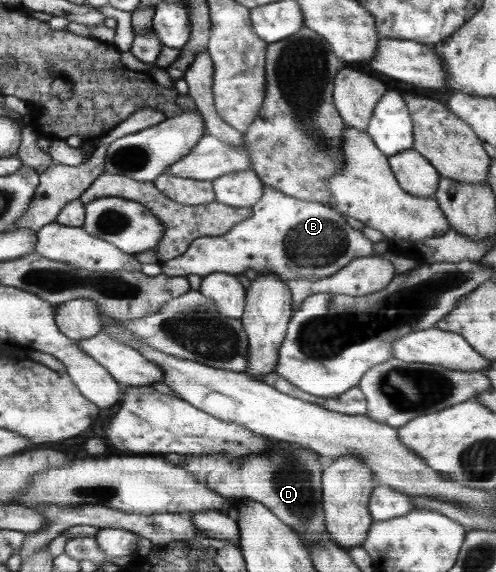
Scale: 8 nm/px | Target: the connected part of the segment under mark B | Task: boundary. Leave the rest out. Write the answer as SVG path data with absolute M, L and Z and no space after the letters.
M264 186L264 197L251 206L252 216L224 236L205 236L196 239L178 259L161 264L162 274L174 276L199 275L217 272L244 273L248 268L259 274L275 274L288 282L294 279L316 281L330 277L349 265L353 259L369 255L382 256L395 265L396 274L416 270L418 260L396 251L374 253L374 242L346 223L344 216L328 204L295 199L293 196Z

